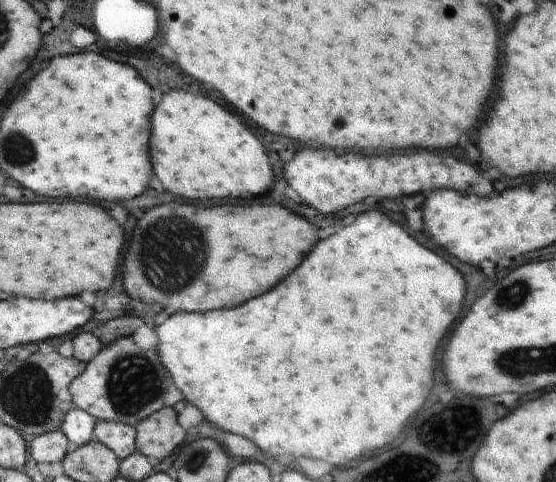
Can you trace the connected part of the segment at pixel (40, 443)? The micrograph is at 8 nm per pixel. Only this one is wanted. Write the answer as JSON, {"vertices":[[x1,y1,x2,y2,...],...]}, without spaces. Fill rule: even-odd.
{"vertices":[[60,428,40,434,31,442,31,456,45,464,61,462,71,449,72,445]]}

